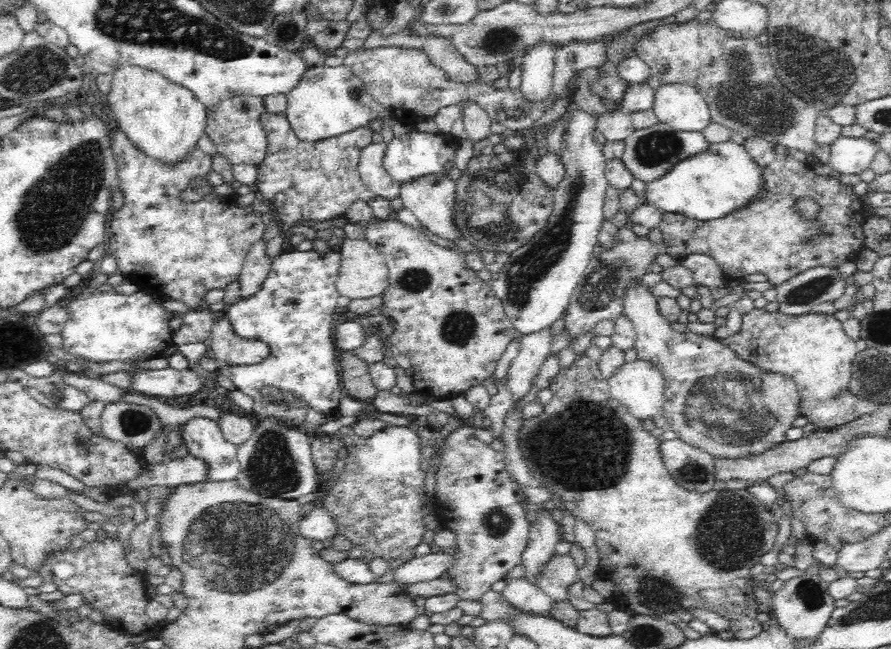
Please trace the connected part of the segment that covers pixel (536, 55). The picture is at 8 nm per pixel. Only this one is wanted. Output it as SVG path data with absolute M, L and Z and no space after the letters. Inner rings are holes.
M540 43L523 60L521 82L515 87L528 100L544 100L552 91L556 51L548 43Z

